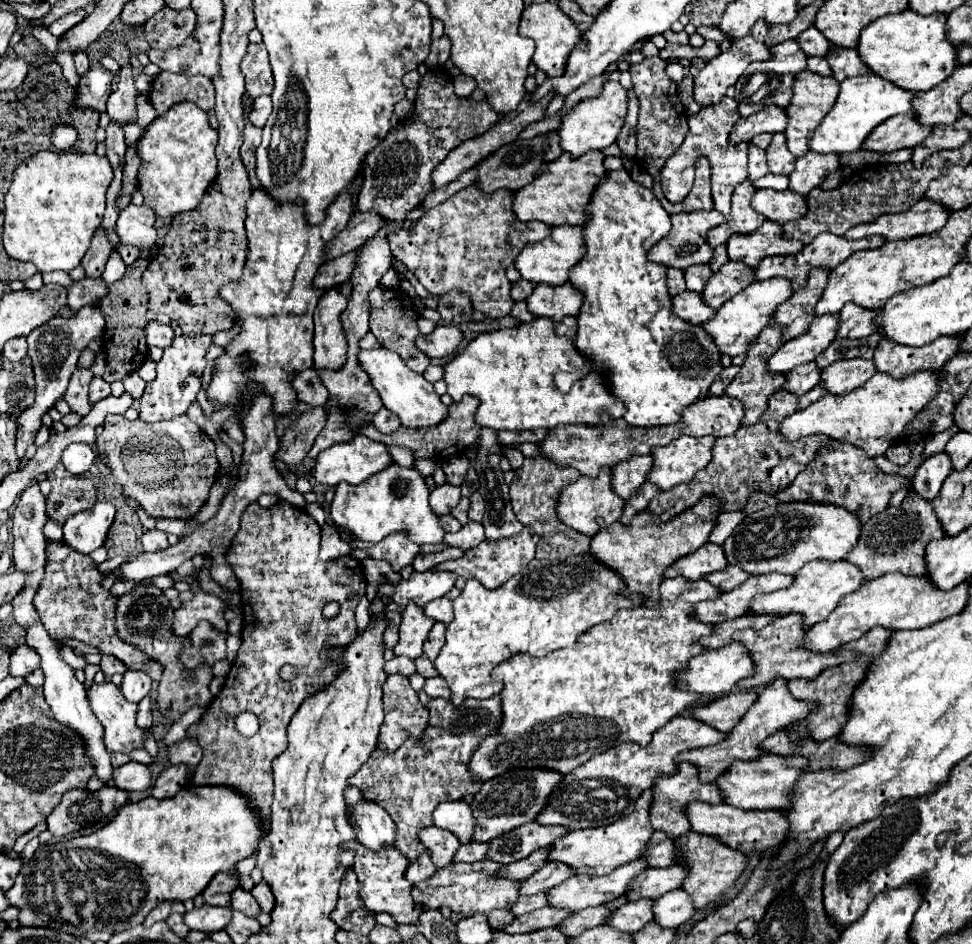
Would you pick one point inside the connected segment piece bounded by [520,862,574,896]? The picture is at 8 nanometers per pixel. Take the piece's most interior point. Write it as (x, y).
(554, 873)

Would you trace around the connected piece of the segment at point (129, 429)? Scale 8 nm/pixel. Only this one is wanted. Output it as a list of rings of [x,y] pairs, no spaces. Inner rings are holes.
[[[108,416],[104,422],[104,432],[96,438],[98,452],[104,454],[104,464],[116,488],[134,498],[152,518],[192,518],[198,514],[202,504],[208,500],[208,492],[214,484],[216,472],[220,468],[216,460],[216,446],[212,438],[188,420],[188,416],[178,416],[170,422],[146,424],[142,420],[126,420],[124,416]]]

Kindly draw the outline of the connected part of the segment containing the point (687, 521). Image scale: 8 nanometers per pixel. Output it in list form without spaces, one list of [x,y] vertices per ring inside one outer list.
[[[704,496],[698,504],[686,508],[678,516],[674,516],[668,522],[658,520],[650,512],[640,512],[632,524],[608,524],[605,525],[602,518],[598,518],[599,531],[590,544],[590,552],[604,562],[606,566],[614,568],[626,582],[626,592],[630,594],[644,594],[644,603],[648,608],[658,608],[660,594],[658,588],[664,580],[664,572],[682,556],[696,552],[700,546],[704,546],[710,538],[710,532],[716,526],[718,516],[722,514],[720,500],[714,496]]]

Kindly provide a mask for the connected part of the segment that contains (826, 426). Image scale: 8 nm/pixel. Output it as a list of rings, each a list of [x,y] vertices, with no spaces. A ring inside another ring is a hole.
[[[876,372],[864,386],[850,394],[826,394],[808,408],[794,412],[782,422],[780,432],[790,442],[808,434],[826,434],[834,440],[848,440],[856,448],[862,448],[868,456],[882,456],[890,444],[904,438],[906,424],[910,424],[916,418],[916,412],[920,412],[920,408],[936,396],[940,376],[942,372],[914,372],[912,376],[904,376],[904,380],[892,380],[892,376],[884,376],[884,372]]]

